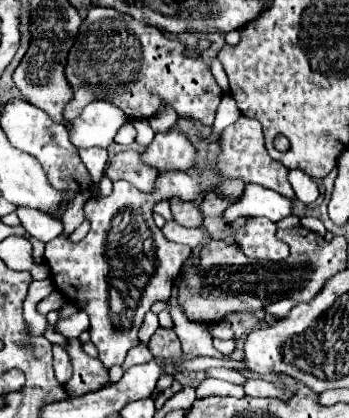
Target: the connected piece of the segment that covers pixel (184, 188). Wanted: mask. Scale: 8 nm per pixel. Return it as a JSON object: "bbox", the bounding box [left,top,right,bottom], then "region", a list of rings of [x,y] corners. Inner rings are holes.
{"bbox":[45,171,197,370],"region":[[[169,171],[159,175],[157,180],[157,192],[155,194],[143,194],[139,192],[135,186],[131,186],[125,180],[117,180],[113,186],[113,194],[103,198],[103,200],[89,200],[85,204],[85,218],[91,222],[91,230],[89,234],[73,244],[67,240],[65,234],[53,238],[51,242],[47,242],[45,248],[45,258],[49,262],[51,268],[51,276],[55,286],[63,292],[63,296],[75,300],[75,302],[83,302],[83,310],[89,314],[91,318],[91,342],[95,344],[97,352],[99,352],[99,360],[103,362],[103,366],[109,370],[111,366],[121,366],[127,352],[139,344],[137,332],[143,324],[145,314],[149,312],[149,308],[155,302],[167,302],[173,294],[173,284],[179,276],[181,266],[185,264],[185,260],[191,256],[191,248],[185,244],[173,244],[169,242],[163,232],[155,226],[153,222],[153,206],[161,200],[179,198],[181,202],[187,200],[195,200],[197,198],[197,182],[193,178],[189,178],[185,172]]]}

